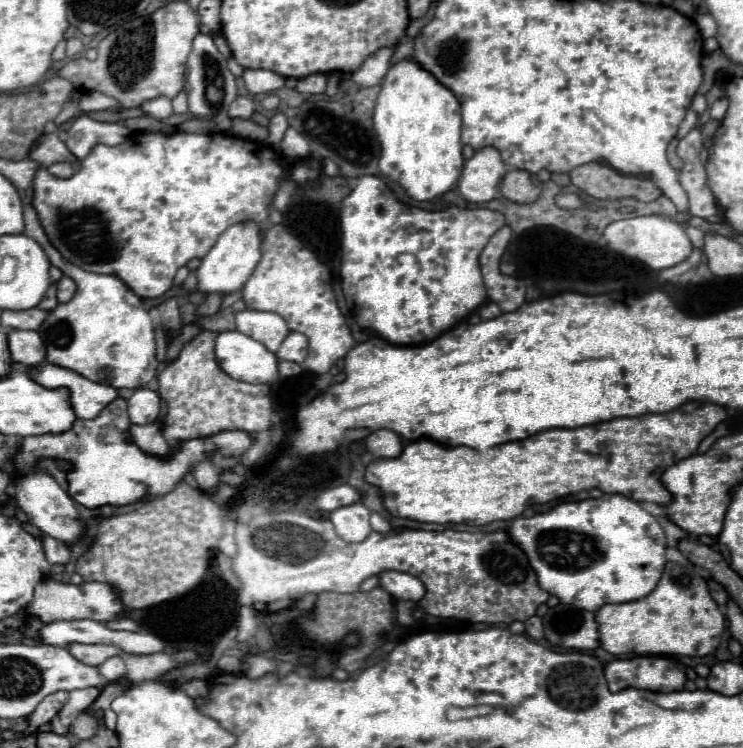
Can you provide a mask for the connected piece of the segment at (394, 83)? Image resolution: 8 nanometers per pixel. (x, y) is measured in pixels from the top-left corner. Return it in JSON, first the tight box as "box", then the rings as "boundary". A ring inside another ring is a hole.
{"box":[373,58,463,200],"boundary":[[[413,58],[393,64],[377,98],[373,124],[381,142],[379,170],[399,182],[415,200],[433,200],[457,186],[463,168],[461,112],[455,94],[437,82],[433,74],[421,70]]]}

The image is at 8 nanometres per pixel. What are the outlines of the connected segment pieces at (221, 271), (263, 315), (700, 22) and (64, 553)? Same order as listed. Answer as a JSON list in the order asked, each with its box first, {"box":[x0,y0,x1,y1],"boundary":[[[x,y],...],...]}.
[{"box":[197,220,261,294],"boundary":[[[253,220],[249,222],[237,222],[229,226],[215,242],[215,246],[205,254],[201,260],[201,266],[197,268],[197,288],[201,292],[219,292],[219,294],[231,294],[237,292],[249,278],[249,274],[255,270],[257,262],[261,260],[261,226]]]},{"box":[235,310,289,352],"boundary":[[[243,310],[235,316],[235,324],[237,324],[237,330],[265,344],[271,352],[277,352],[281,342],[289,334],[287,322],[279,314],[273,314],[273,312]]]},{"box":[693,14,717,40],"boundary":[[[701,14],[701,16],[695,16],[693,20],[697,22],[697,26],[699,26],[699,30],[701,30],[701,34],[703,34],[705,40],[717,36],[717,22],[713,20],[711,14]]]},{"box":[43,536,71,564],"boundary":[[[45,536],[43,538],[43,548],[45,548],[45,554],[47,554],[47,560],[51,564],[69,564],[71,562],[71,550],[67,548],[67,544],[51,538],[51,536]]]}]

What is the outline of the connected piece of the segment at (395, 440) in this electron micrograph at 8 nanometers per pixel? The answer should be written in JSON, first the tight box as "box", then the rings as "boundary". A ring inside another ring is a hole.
{"box":[365,430,403,458],"boundary":[[[377,430],[365,438],[367,450],[377,458],[397,458],[403,450],[401,438],[391,430]]]}

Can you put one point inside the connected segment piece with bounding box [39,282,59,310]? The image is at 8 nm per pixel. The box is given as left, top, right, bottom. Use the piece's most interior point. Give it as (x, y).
(49, 302)

